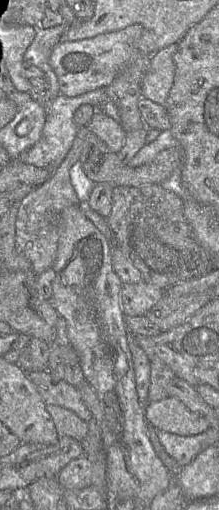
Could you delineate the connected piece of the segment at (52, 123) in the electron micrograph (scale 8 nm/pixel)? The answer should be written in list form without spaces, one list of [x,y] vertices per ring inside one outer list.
[[[99,88],[76,97],[67,97],[59,94],[46,105],[46,120],[40,140],[18,160],[35,167],[55,169],[63,161],[77,137],[78,126],[73,121],[74,112],[85,104],[92,105],[95,110],[101,111],[120,123],[118,109],[112,101],[108,100],[104,88]]]

